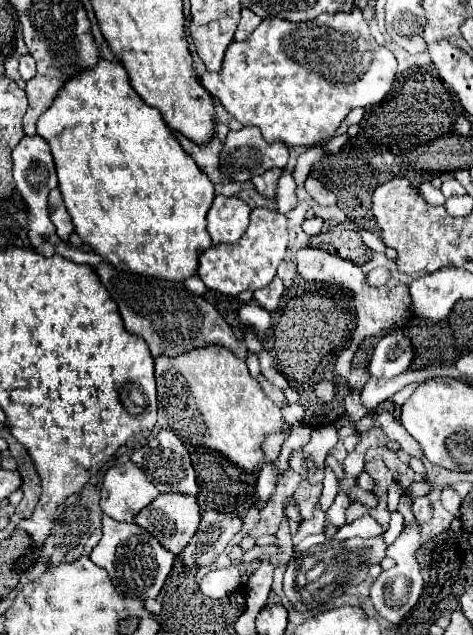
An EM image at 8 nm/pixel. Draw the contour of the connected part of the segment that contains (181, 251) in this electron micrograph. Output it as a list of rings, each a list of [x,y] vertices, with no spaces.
[[[99,59],[95,67],[71,77],[59,89],[53,105],[37,119],[37,135],[51,147],[59,189],[75,231],[85,245],[111,265],[117,265],[117,269],[165,277],[169,281],[183,281],[195,275],[197,257],[209,247],[205,215],[213,203],[215,187],[183,151],[161,113],[133,91],[127,71],[119,61]]]

